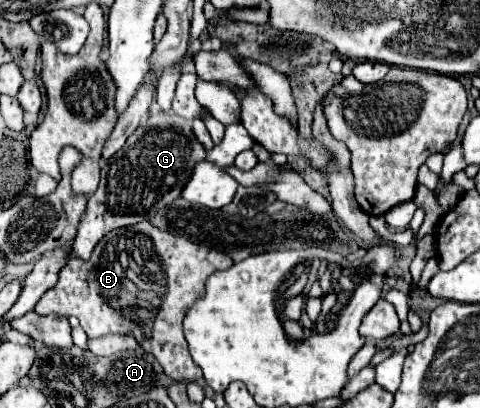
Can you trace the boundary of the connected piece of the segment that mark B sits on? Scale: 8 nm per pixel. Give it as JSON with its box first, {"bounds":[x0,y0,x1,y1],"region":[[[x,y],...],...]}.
{"bounds":[34,221,232,381],"region":[[[142,221],[110,231],[88,261],[70,259],[58,273],[58,283],[42,295],[34,311],[38,315],[78,317],[88,339],[110,333],[132,335],[158,359],[170,379],[198,381],[202,371],[188,353],[182,321],[186,311],[202,299],[208,275],[232,265],[226,253],[170,235],[150,221]]]}

